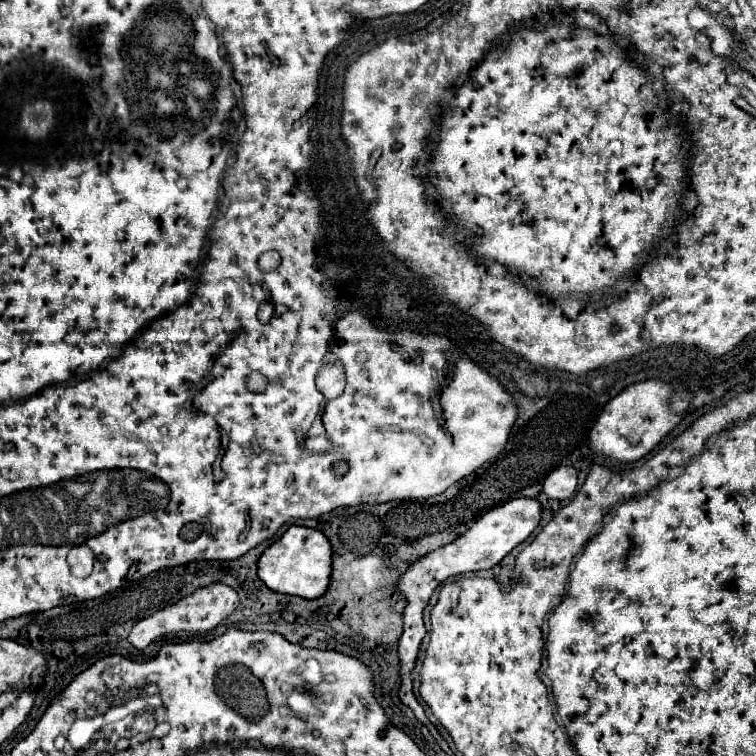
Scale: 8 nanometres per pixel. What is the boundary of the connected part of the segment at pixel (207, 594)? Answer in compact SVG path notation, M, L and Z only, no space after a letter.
M209 584L209 586L203 586L203 588L197 588L193 594L181 598L179 602L139 620L131 632L129 632L129 642L143 650L151 640L159 638L159 636L165 636L165 634L171 634L171 632L179 632L179 630L187 630L187 632L205 632L205 630L211 630L215 628L221 620L225 620L239 604L239 596L233 588L225 586L225 584Z

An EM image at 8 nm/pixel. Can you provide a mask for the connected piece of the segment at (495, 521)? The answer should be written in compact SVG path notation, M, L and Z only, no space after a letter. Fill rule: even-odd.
M521 496L521 498L515 498L515 500L509 500L505 502L503 506L497 506L493 510L489 510L487 514L483 514L461 538L457 538L455 542L451 542L449 546L443 546L441 550L435 550L431 554L427 554L425 558L417 560L399 580L399 592L407 598L407 608L403 612L403 618L405 618L405 630L403 630L403 636L399 640L399 660L401 660L401 680L403 680L403 686L399 690L399 698L403 704L407 704L419 722L423 722L431 732L433 736L437 736L437 740L441 740L441 744L449 750L447 742L441 738L441 734L437 732L437 728L429 722L429 718L425 716L425 710L423 706L417 702L417 698L413 696L413 680L411 680L411 672L415 668L415 662L417 662L417 652L419 652L419 646L421 646L421 640L425 636L425 626L423 626L423 610L433 594L433 590L443 582L447 580L451 574L463 574L463 572L475 572L475 570L487 570L487 568L493 568L495 564L499 564L517 544L521 544L539 524L541 520L541 502L537 498L527 498L527 496Z

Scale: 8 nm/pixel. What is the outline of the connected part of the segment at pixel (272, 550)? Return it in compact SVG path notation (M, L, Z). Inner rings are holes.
M291 526L277 542L273 542L259 558L259 578L267 588L281 594L295 594L315 600L327 592L331 578L331 544L321 530Z

